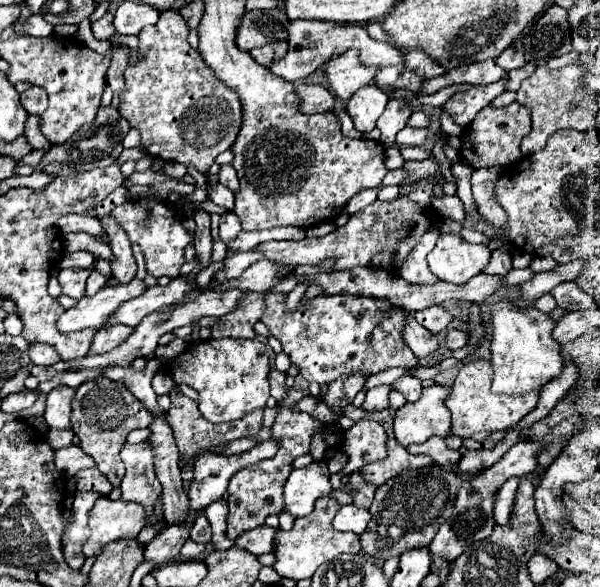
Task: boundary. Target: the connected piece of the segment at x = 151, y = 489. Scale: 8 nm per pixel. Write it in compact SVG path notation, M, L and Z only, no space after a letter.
M144 440L138 444L126 442L120 450L120 458L126 466L126 476L120 484L124 502L140 502L146 510L146 524L156 524L154 504L156 496L160 496L160 480L156 478L154 470L154 446L152 442Z

